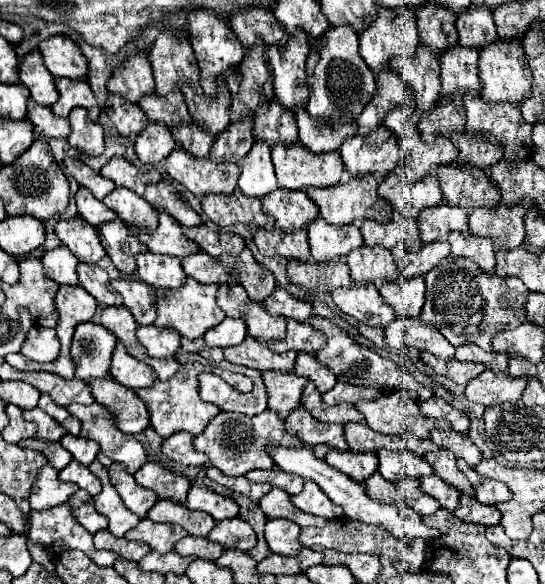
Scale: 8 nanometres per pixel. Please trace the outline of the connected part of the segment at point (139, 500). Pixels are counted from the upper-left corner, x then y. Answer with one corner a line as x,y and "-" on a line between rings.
114,462
108,468
108,474
110,474
112,486
118,490
120,498
126,504
126,508
132,510
138,518
146,518
146,512
156,504
158,496
154,496
154,492
150,492
148,488
138,486
136,480
132,478
132,474
126,472
124,464

